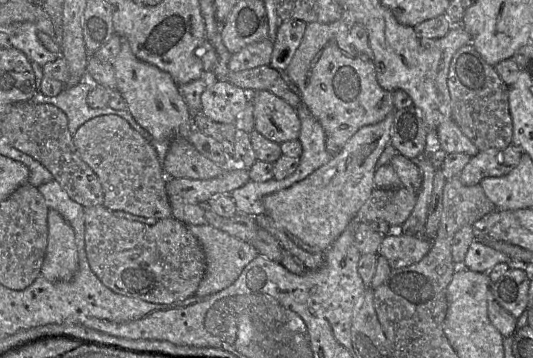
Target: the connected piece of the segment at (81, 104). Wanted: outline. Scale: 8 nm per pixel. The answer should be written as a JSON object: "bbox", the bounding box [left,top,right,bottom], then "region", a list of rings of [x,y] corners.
{"bbox":[30,77,122,135],"region":[[[83,77],[76,84],[65,86],[56,96],[38,93],[30,101],[51,104],[62,110],[68,118],[69,131],[73,135],[82,124],[94,117],[110,114],[122,117],[119,110],[109,107],[91,108],[87,104],[87,95],[94,86],[89,79]]]}

